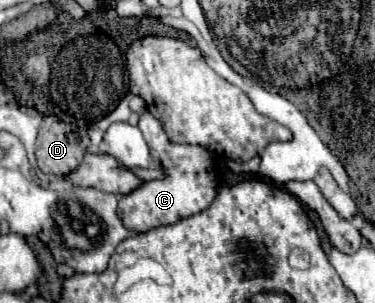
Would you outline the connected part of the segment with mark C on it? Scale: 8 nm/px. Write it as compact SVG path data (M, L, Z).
M151 112L141 114L139 128L149 144L151 156L161 162L165 176L161 180L141 182L139 188L135 188L133 192L119 198L117 214L123 222L123 226L133 232L147 232L155 226L175 224L187 216L193 216L193 214L205 210L215 200L217 188L219 188L219 174L215 170L213 154L203 146L173 144L167 138L161 122Z

